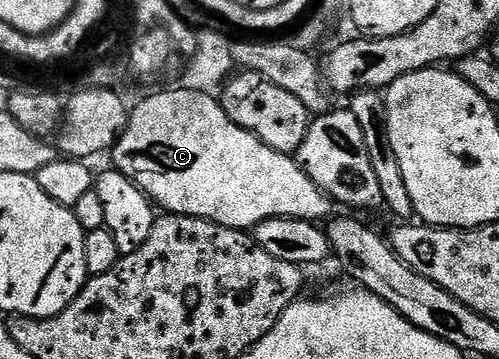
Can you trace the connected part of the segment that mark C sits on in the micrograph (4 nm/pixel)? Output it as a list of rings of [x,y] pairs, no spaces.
[[[176,86],[172,92],[155,92],[152,96],[147,96],[139,105],[130,109],[125,130],[120,134],[119,141],[115,147],[110,149],[109,156],[115,159],[114,167],[123,172],[150,198],[162,211],[167,214],[177,216],[196,216],[202,220],[211,220],[215,224],[220,224],[226,228],[238,228],[240,230],[254,229],[255,225],[272,220],[278,216],[289,216],[293,220],[309,220],[312,222],[323,222],[332,215],[333,201],[331,197],[326,196],[321,189],[316,186],[305,174],[305,170],[299,165],[298,159],[292,158],[288,153],[278,152],[265,142],[261,142],[251,132],[245,131],[241,126],[237,126],[225,114],[222,103],[216,97],[209,94],[198,93],[197,90],[185,89],[182,86]]]

